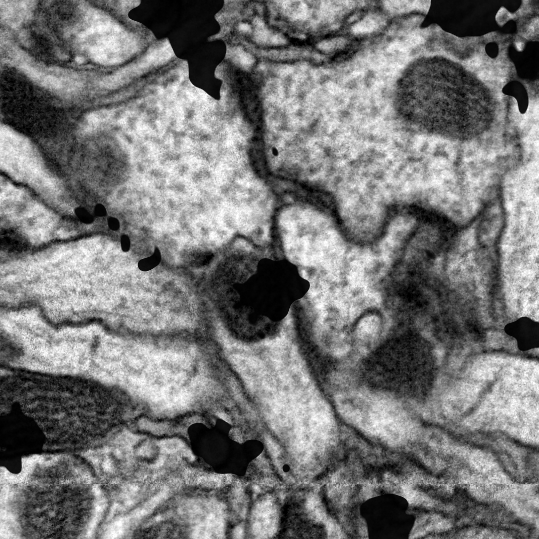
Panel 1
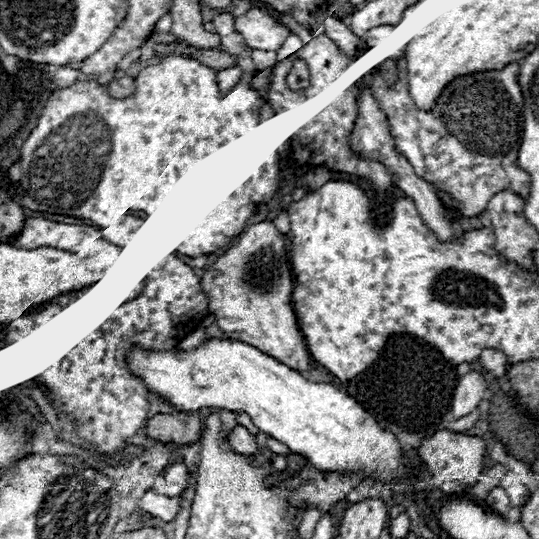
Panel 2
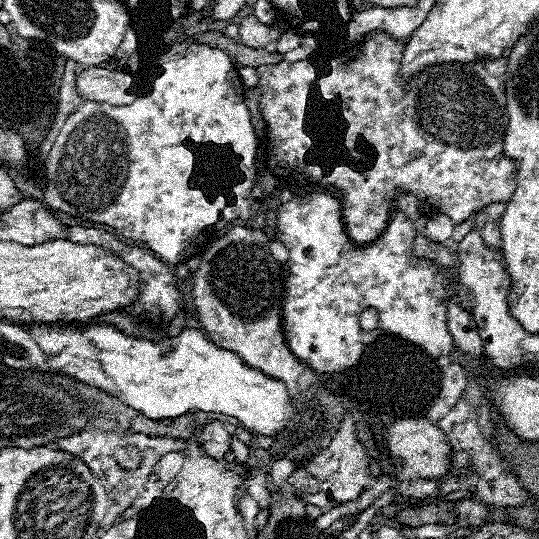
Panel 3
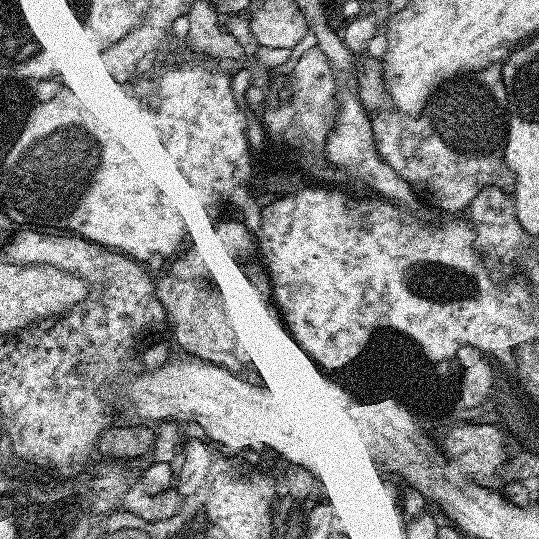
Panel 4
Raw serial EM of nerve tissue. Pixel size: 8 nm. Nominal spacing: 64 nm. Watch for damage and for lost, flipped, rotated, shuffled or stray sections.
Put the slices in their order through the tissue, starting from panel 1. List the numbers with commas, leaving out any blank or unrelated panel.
1, 3, 2, 4

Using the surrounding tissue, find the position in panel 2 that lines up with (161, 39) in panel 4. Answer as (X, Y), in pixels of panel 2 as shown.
(145, 39)

